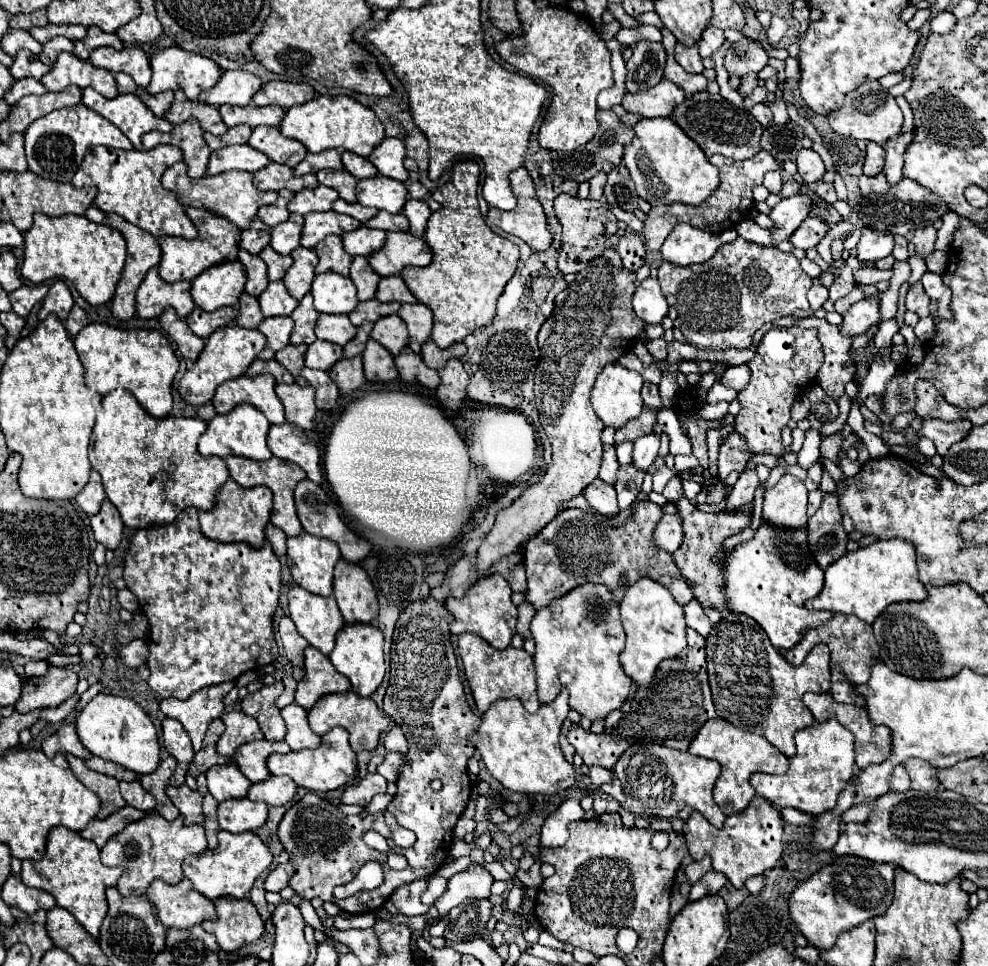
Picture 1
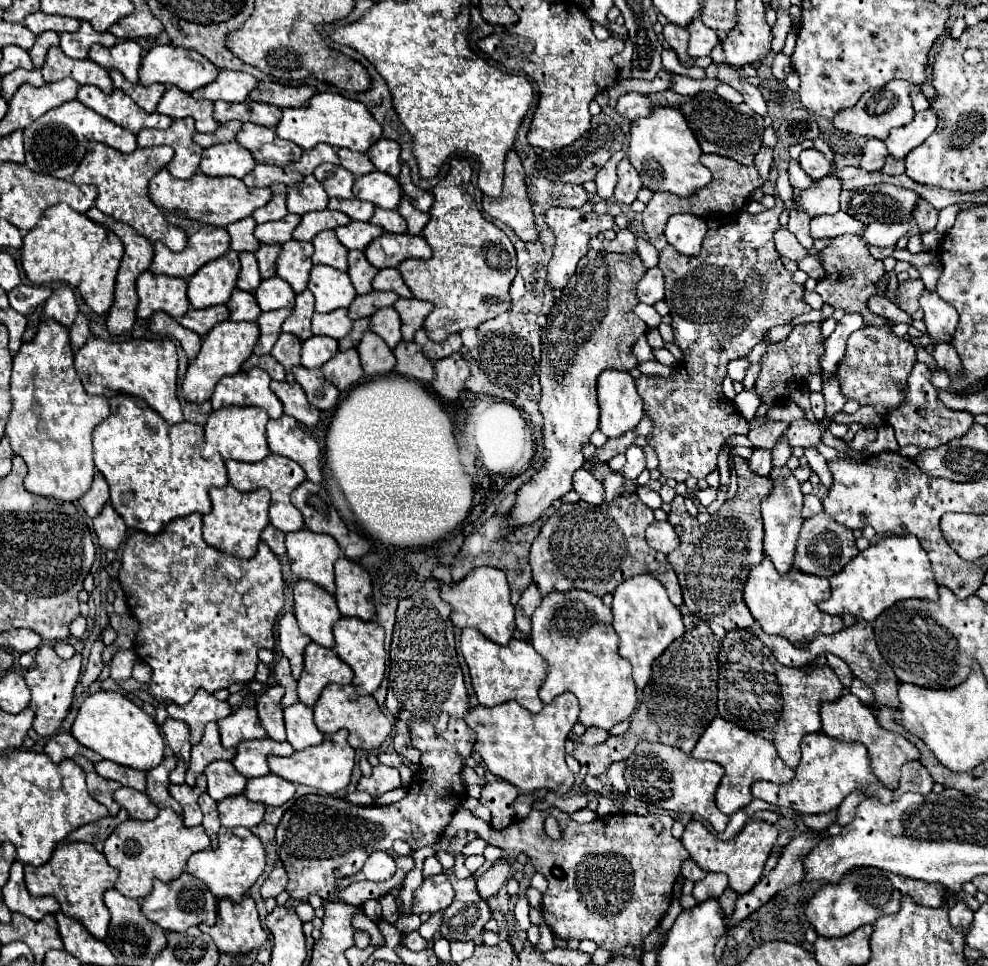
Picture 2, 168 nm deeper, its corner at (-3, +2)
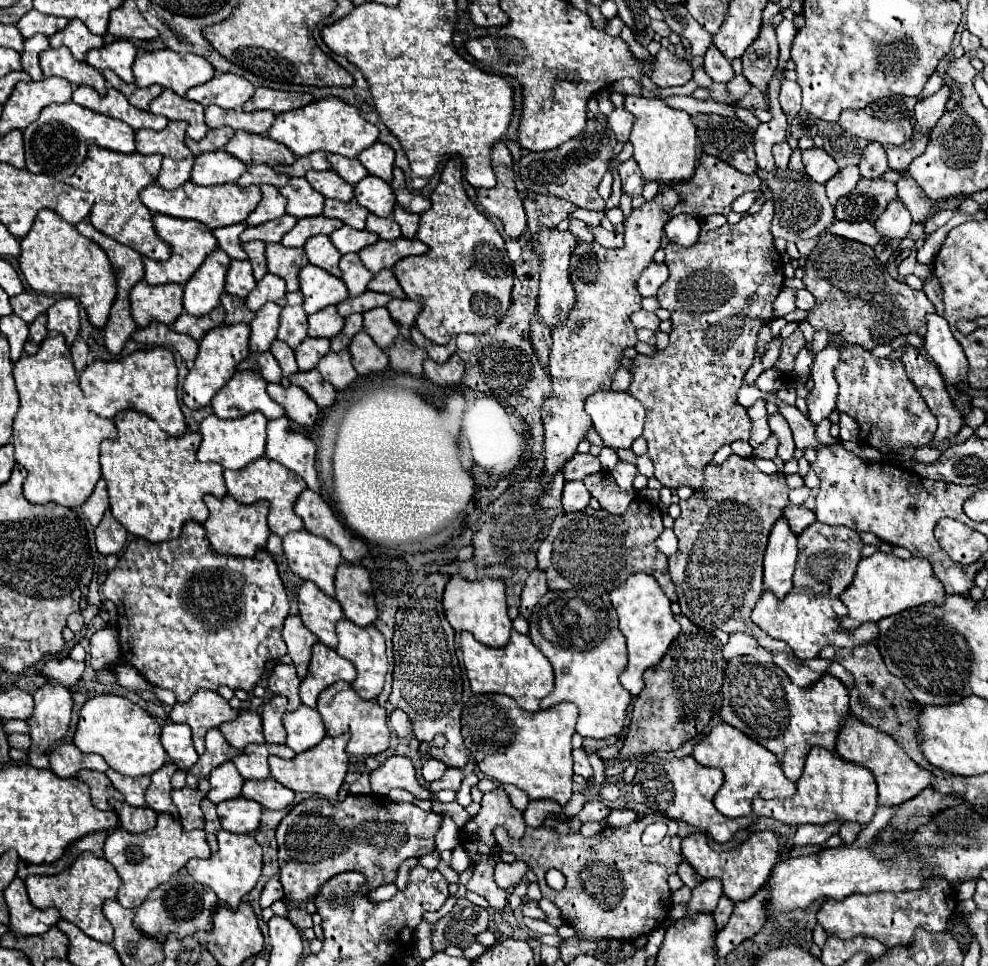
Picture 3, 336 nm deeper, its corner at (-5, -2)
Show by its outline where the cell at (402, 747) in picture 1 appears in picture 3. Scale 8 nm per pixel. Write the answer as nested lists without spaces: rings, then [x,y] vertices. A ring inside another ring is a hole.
[[[394,709],[392,715],[390,715],[390,723],[392,723],[392,727],[394,727],[394,731],[396,731],[396,735],[400,739],[412,735],[412,723],[410,723],[410,719],[408,719],[408,715],[404,711]]]

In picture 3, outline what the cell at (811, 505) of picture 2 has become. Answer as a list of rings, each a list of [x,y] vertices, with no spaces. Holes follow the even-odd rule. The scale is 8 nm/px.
[[[792,503],[786,505],[786,509],[784,509],[784,517],[788,519],[790,529],[792,529],[796,535],[802,533],[808,525],[812,525],[812,523],[816,521],[814,511],[806,509],[804,505],[792,505]]]

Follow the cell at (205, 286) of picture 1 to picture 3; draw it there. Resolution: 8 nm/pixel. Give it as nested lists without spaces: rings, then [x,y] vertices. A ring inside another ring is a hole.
[[[216,249],[214,255],[206,257],[206,263],[190,277],[184,285],[184,309],[190,315],[208,315],[214,307],[220,305],[220,295],[226,285],[226,271],[232,259]]]

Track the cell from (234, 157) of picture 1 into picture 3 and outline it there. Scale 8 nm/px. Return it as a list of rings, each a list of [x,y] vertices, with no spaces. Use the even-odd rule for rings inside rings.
[[[210,151],[198,155],[194,161],[190,181],[198,185],[222,185],[236,183],[238,177],[246,171],[246,163],[228,155],[228,151]]]

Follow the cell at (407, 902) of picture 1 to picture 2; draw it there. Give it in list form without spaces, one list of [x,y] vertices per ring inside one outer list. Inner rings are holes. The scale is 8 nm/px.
[[[430,855],[430,857],[424,861],[424,877],[428,877],[428,875],[438,875],[438,873],[442,873],[442,865],[440,865],[440,861],[438,861],[436,855]]]

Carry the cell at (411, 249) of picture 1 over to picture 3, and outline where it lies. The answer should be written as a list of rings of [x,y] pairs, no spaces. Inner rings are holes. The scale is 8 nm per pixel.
[[[398,237],[394,241],[376,241],[374,245],[362,249],[358,255],[362,263],[372,271],[378,273],[382,269],[392,269],[400,259],[410,257],[410,255],[422,255],[426,253],[428,247],[420,239],[406,239]]]

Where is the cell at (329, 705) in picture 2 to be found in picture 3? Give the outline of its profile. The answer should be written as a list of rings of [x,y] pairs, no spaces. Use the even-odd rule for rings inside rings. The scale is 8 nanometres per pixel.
[[[338,681],[330,685],[328,689],[324,689],[318,697],[318,711],[324,719],[324,727],[330,737],[338,737],[344,731],[350,733],[350,743],[346,745],[346,751],[350,755],[378,755],[390,747],[386,709],[374,701],[366,701],[358,697],[348,683]]]

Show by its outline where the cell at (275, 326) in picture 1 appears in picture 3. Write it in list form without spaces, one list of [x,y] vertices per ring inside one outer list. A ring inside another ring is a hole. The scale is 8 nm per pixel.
[[[266,303],[254,317],[254,321],[250,323],[252,335],[250,335],[250,351],[254,353],[262,353],[266,351],[278,333],[278,319],[280,319],[280,311],[282,307],[278,307],[276,303]]]

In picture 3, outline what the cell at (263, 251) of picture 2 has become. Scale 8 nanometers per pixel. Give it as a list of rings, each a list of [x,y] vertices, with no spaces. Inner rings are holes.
[[[250,241],[250,243],[244,243],[242,247],[244,247],[244,251],[250,257],[250,263],[252,263],[256,281],[260,281],[268,273],[268,267],[266,267],[266,243]]]

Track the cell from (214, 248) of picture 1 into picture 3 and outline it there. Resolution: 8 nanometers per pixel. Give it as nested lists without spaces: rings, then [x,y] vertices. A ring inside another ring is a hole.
[[[154,215],[154,229],[166,243],[170,243],[172,257],[160,265],[160,277],[158,279],[146,279],[150,285],[164,285],[164,283],[184,285],[196,273],[196,269],[206,261],[206,257],[218,249],[218,241],[214,239],[214,233],[198,221],[174,219],[168,215]]]

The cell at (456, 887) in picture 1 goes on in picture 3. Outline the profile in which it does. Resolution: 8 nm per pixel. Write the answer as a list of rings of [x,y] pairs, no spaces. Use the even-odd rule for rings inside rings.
[[[512,861],[512,863],[498,863],[496,865],[496,883],[502,889],[508,889],[510,885],[518,885],[524,879],[528,865],[524,861]]]

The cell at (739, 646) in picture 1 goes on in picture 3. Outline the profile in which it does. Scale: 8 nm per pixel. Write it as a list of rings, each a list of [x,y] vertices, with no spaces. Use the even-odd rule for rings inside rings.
[[[730,659],[726,663],[722,699],[718,717],[772,751],[794,783],[800,779],[804,759],[814,745],[834,749],[840,721],[850,713],[848,689],[840,679],[822,675],[812,687],[800,689],[778,665],[762,665],[754,659]]]

